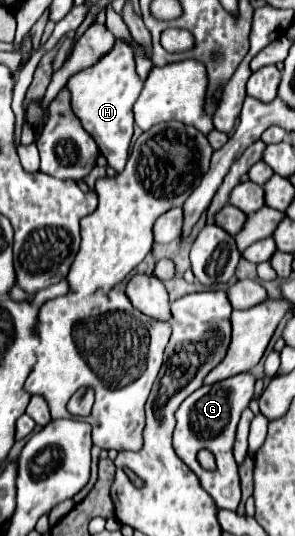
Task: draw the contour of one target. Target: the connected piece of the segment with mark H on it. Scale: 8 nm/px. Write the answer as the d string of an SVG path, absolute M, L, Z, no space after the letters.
M116 40L96 64L72 74L66 82L66 88L72 98L72 110L76 110L84 130L88 130L88 134L94 138L100 152L106 156L108 166L112 166L116 172L122 172L128 160L134 128L132 106L142 90L142 80L134 68L132 48L128 48L126 42Z

